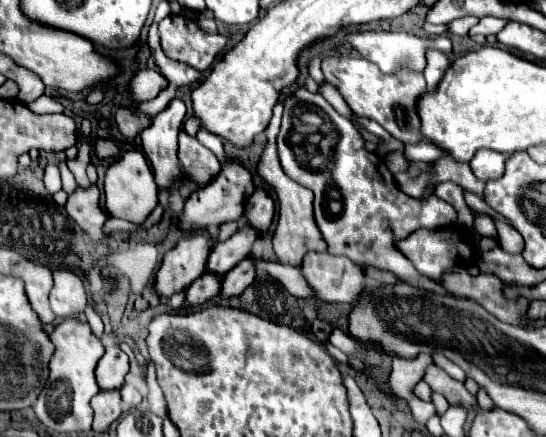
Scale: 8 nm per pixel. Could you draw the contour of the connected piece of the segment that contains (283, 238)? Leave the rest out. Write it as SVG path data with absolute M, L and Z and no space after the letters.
M279 101L273 109L273 117L271 117L269 127L267 127L267 147L265 147L265 153L263 153L261 163L259 163L259 175L275 189L277 199L279 199L279 221L277 221L277 229L275 229L275 235L273 235L273 249L275 249L275 253L277 253L277 257L283 265L299 267L299 261L303 261L307 251L325 251L327 245L325 245L319 229L315 225L315 219L313 219L313 193L307 187L301 187L295 181L291 181L279 165L275 137L279 133L283 111L284 103Z

